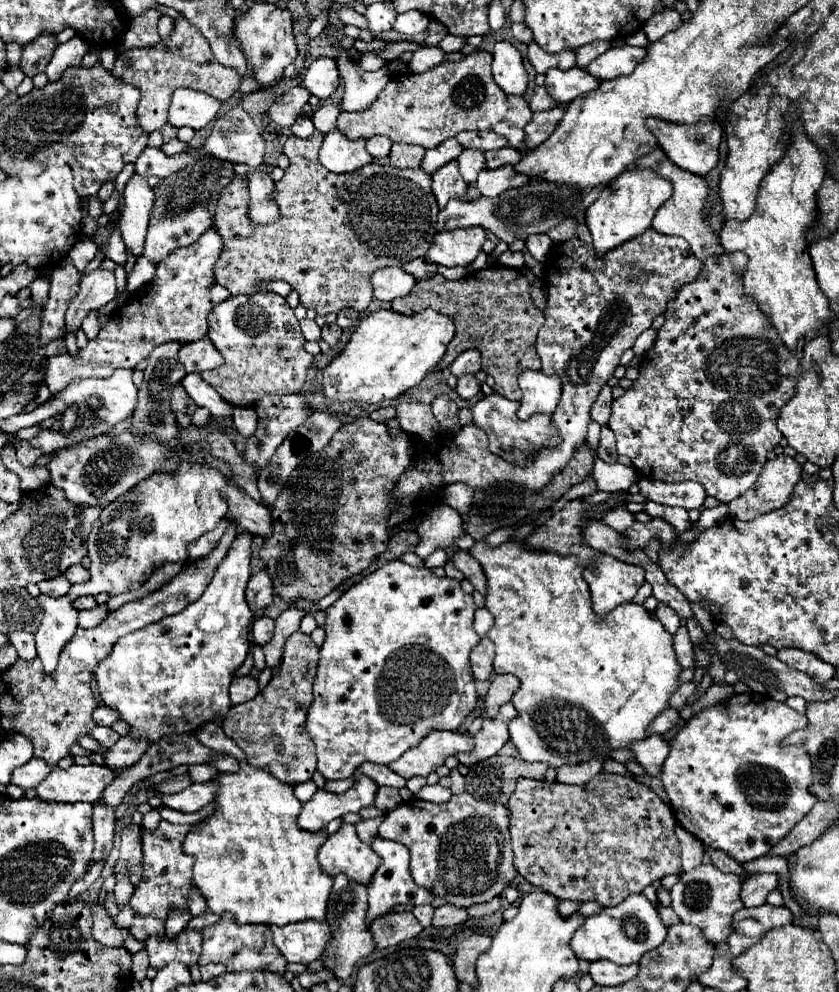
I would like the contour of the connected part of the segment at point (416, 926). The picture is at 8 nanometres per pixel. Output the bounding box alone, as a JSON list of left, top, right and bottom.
[370,911,422,949]

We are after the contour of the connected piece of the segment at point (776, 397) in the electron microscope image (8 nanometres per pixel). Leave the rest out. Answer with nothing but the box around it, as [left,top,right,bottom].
[608,253,804,503]

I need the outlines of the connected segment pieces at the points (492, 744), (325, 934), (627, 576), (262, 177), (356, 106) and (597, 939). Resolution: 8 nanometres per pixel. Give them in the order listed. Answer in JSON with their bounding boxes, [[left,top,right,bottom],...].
[[458,703,518,765],[270,921,332,965],[584,555,644,619],[248,173,280,225],[336,49,390,113],[570,895,666,965]]

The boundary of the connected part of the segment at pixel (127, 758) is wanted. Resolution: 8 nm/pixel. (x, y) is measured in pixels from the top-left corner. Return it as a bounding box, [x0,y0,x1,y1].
[104,737,152,769]

